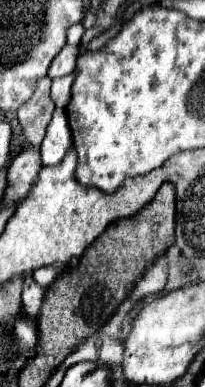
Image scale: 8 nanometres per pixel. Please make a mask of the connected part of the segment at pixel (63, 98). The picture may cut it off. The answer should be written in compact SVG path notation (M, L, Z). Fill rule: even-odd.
M74 73L66 75L66 77L52 79L52 101L56 103L56 107L66 107L66 103L70 101L72 81L74 81Z

